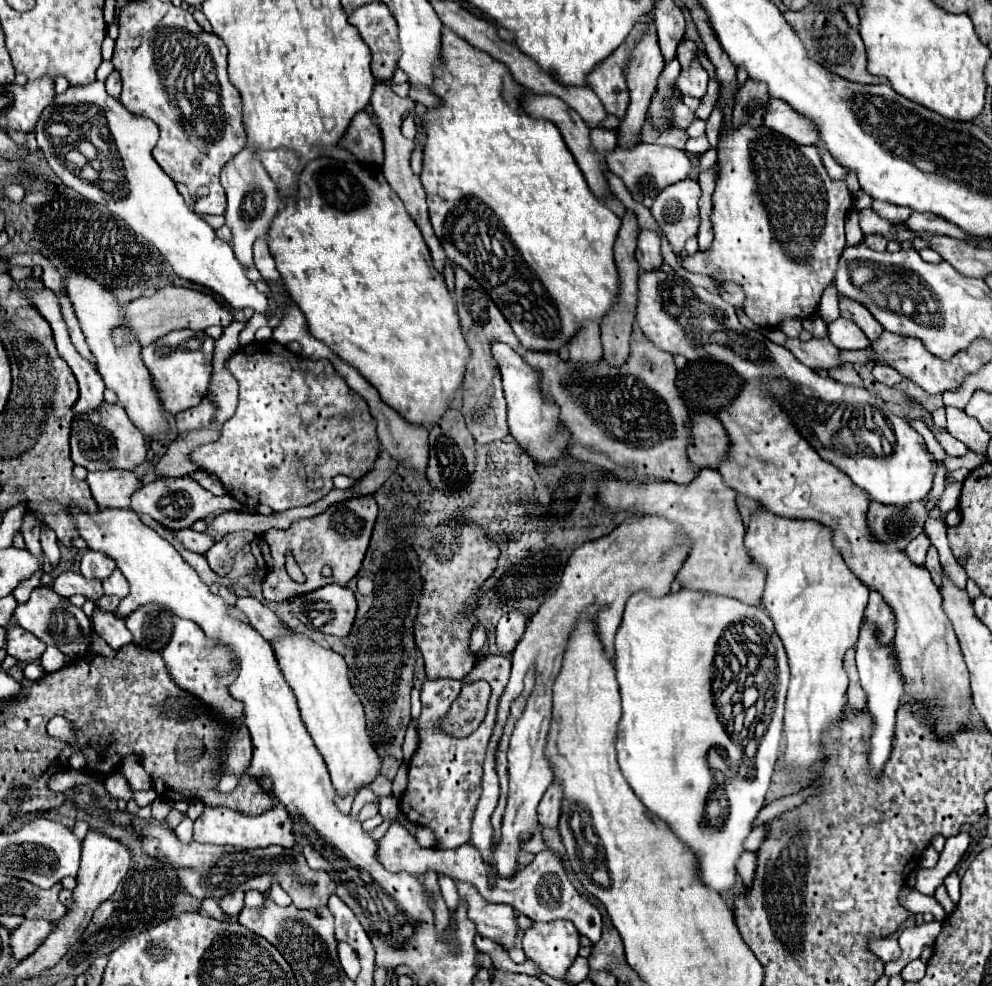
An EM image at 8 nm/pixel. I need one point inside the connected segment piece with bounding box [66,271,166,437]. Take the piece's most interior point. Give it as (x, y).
(121, 367)

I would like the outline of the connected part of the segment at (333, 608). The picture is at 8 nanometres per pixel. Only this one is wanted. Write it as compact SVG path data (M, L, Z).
M326 585L314 593L294 597L292 613L312 631L346 637L356 617L354 591L340 585Z

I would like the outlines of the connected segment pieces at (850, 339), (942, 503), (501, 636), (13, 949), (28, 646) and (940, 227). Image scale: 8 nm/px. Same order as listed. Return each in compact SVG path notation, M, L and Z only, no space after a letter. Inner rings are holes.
M838 317L828 325L828 335L838 349L866 349L870 345L862 329L844 317Z
M946 483L942 499L938 501L938 507L942 509L942 513L948 513L948 511L956 509L958 497L960 497L960 489L962 489L962 483Z
M506 613L496 627L496 647L502 653L510 653L520 641L526 629L526 617L522 613Z
M34 919L34 921L22 923L16 931L12 931L12 935L10 935L10 957L12 957L12 961L22 961L28 955L32 955L42 945L42 941L48 937L52 925L54 923Z
M10 623L8 625L8 635L6 635L6 653L16 657L20 663L32 663L38 661L40 655L44 653L46 645L38 641L32 633L26 633L20 625Z
M912 213L910 219L906 221L906 225L914 231L928 231L928 233L942 233L954 239L974 239L974 235L964 233L962 229L958 229L956 225L952 225L950 221L934 215L934 213Z

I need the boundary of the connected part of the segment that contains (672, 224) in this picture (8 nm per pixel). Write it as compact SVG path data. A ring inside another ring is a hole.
M682 179L658 193L652 205L652 215L668 237L676 255L684 253L686 239L698 233L698 199L700 185L696 179Z

